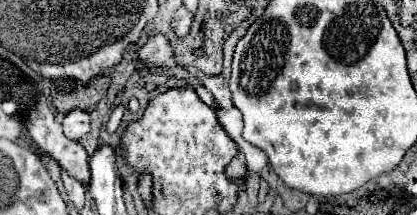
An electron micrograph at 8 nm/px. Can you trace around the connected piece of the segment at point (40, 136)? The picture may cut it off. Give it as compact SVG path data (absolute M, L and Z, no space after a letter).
M39 96L35 108L29 112L25 120L25 126L33 142L43 152L55 158L61 164L61 168L65 168L73 178L77 178L83 184L89 184L91 174L89 174L89 156L85 148L63 134L61 124L57 122L57 114L49 106L45 96Z

